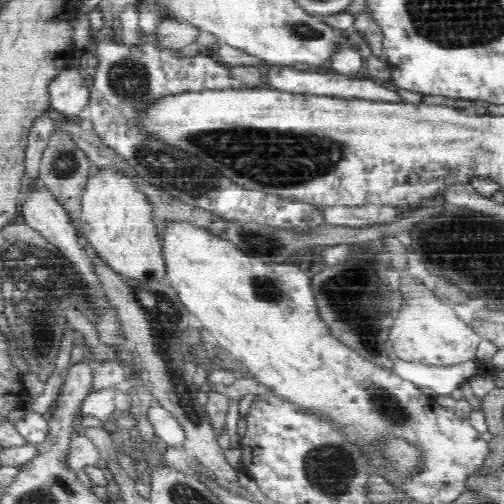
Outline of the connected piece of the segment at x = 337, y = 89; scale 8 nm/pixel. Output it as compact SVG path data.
M270 66L268 78L265 80L268 80L268 87L284 92L373 101L404 101L400 100L400 96L398 96L398 93L394 92L395 89L390 84L380 84L380 81L376 84L370 77L357 78L355 76L338 74L336 71L332 71L332 74L328 74L324 72L310 72L310 70L294 70L294 68L286 68L286 66Z

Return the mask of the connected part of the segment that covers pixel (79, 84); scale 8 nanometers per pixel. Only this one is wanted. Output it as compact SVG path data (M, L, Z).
M72 64L60 72L56 79L48 84L48 95L52 99L52 108L65 114L68 119L73 115L85 115L89 104L90 89L84 85L86 76L81 67Z

